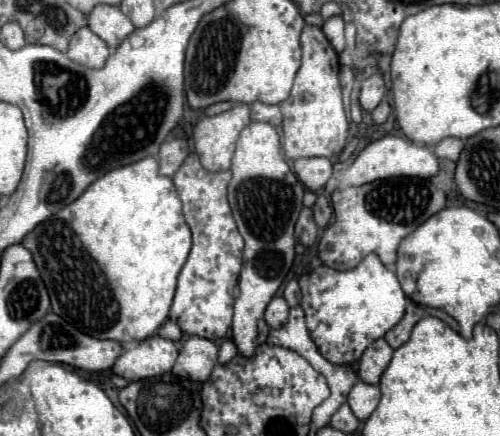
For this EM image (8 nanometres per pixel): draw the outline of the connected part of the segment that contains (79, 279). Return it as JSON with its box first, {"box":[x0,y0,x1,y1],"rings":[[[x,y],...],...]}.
{"box":[22,158,192,342],"rings":[[[148,158],[100,176],[78,200],[64,206],[58,214],[50,216],[26,234],[22,244],[34,258],[50,294],[54,314],[92,338],[130,342],[154,336],[168,320],[176,276],[188,258],[192,240],[172,180],[160,176],[158,162]]]}

